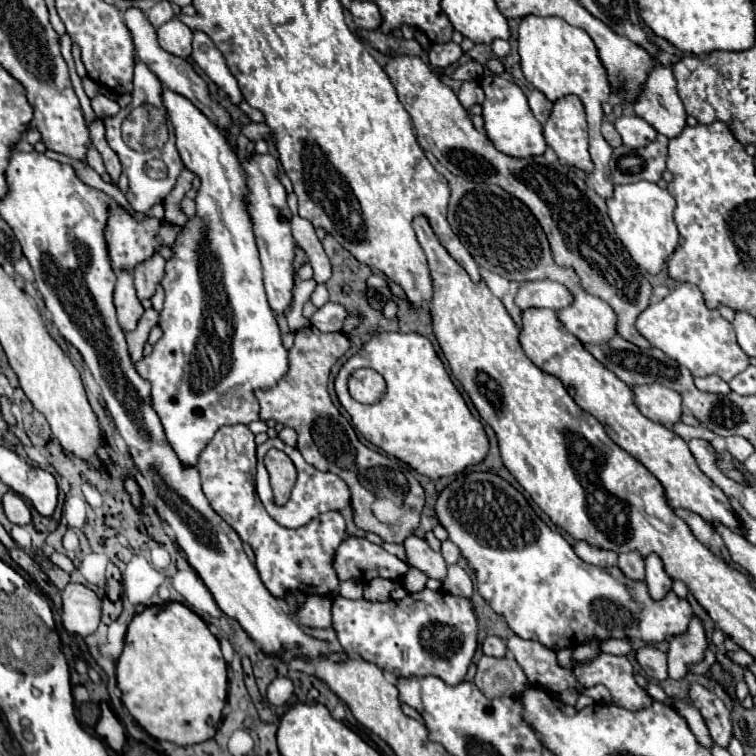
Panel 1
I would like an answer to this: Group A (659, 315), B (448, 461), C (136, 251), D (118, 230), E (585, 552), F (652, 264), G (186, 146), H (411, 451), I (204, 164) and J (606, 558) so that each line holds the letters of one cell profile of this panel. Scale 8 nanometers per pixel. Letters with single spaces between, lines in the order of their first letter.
A
B H
C D
E J
F
G I

